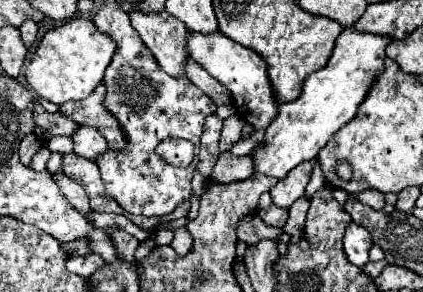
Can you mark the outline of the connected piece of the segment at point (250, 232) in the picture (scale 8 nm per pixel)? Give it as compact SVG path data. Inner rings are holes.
M249 215L245 217L239 227L237 227L237 235L241 241L245 241L247 245L253 245L253 243L259 243L261 239L273 239L277 245L277 249L280 255L284 255L287 252L287 244L277 241L277 237L281 235L279 229L269 229L261 219L259 215Z

